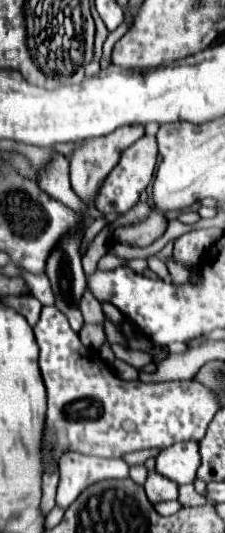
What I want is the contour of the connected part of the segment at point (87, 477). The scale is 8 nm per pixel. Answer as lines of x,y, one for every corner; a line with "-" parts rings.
63,453
59,459
61,481
57,487
57,505
67,509
79,493
101,479
129,477
129,465
123,459
101,459
81,453

